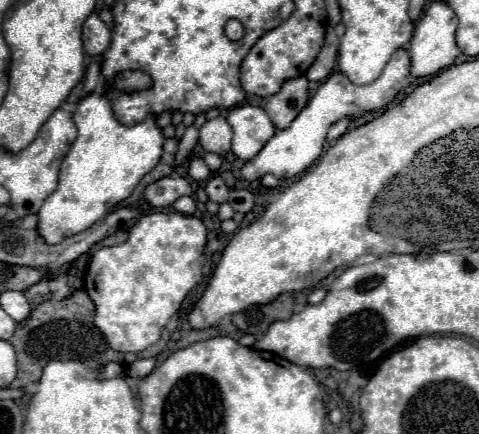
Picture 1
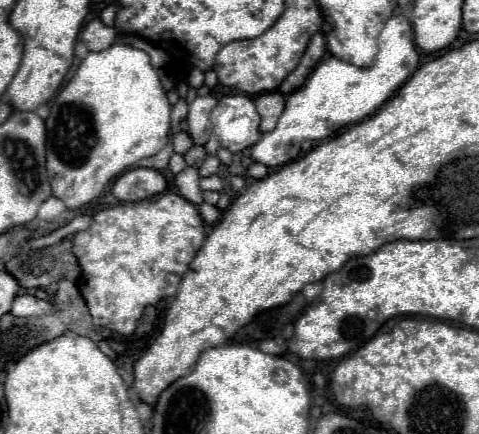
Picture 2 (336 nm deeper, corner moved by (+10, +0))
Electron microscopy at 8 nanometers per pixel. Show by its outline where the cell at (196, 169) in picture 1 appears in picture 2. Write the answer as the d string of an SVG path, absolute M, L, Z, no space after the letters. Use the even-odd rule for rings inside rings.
M178 131L178 133L172 135L172 145L174 145L176 153L184 155L192 147L192 139L190 139L190 135L186 131Z

